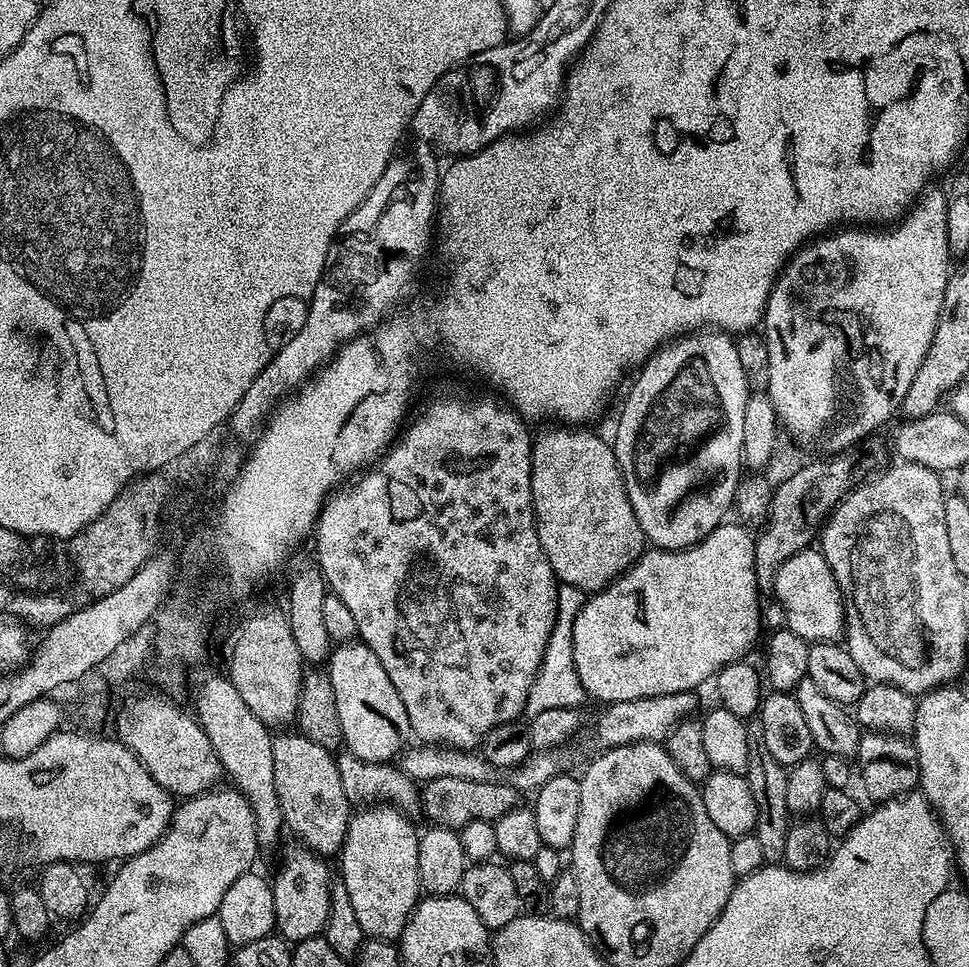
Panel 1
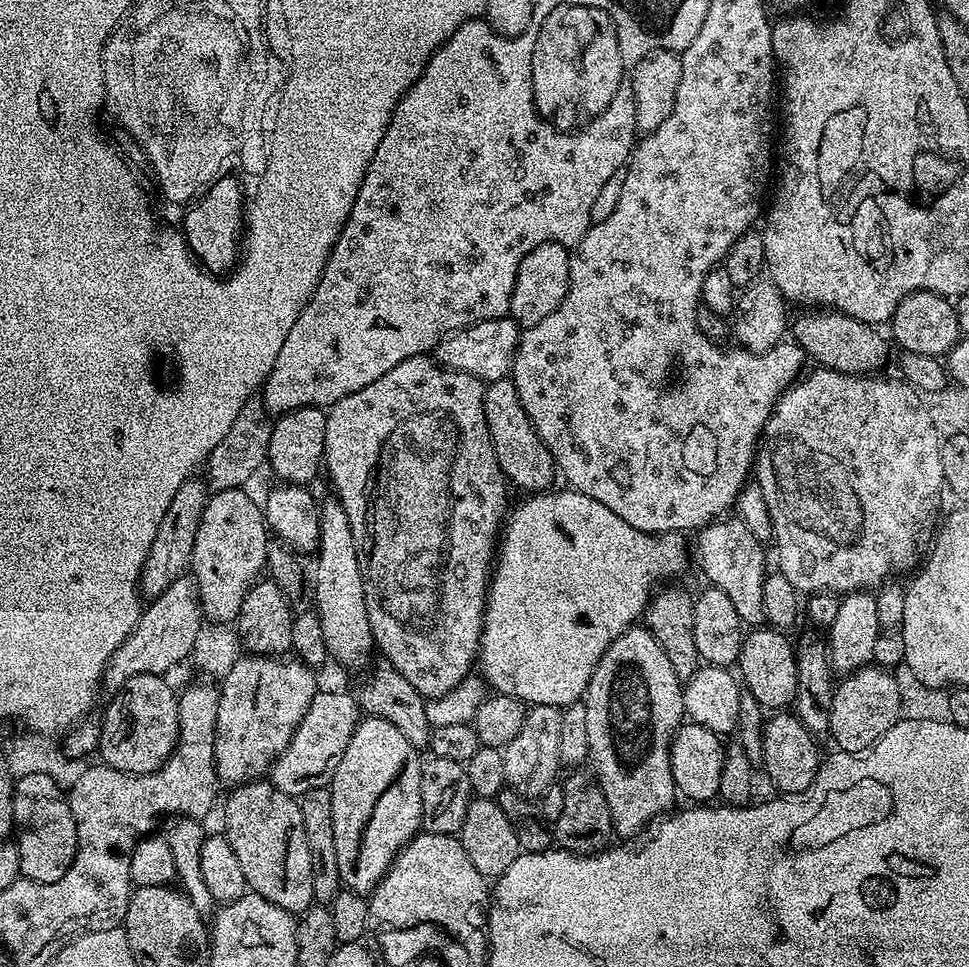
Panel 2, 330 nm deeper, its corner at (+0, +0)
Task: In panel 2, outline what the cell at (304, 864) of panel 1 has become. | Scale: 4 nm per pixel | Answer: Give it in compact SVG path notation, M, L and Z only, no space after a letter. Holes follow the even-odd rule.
M261 778L245 782L228 796L224 804L223 835L228 837L234 855L242 866L242 874L246 874L249 889L257 892L266 902L274 902L274 906L282 906L282 910L299 914L313 907L314 882L312 881L312 855L306 842L306 826L302 826L302 810L299 799L282 790L278 790L267 779Z

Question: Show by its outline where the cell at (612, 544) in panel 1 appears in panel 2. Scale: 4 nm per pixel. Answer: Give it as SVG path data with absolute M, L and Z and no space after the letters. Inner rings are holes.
M512 379L494 381L485 387L484 413L490 438L494 442L494 454L504 472L505 481L513 489L521 488L524 494L549 491L553 487L552 472L554 476L552 456L534 430Z

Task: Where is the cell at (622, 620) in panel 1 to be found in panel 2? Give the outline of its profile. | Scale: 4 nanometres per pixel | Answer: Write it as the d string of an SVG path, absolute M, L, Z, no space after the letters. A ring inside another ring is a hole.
M549 490L528 494L523 497L520 505L509 511L503 525L502 535L498 540L498 551L494 556L494 567L490 572L488 585L488 598L484 606L484 629L480 631L480 647L478 649L478 668L486 681L487 687L493 693L501 696L513 696L524 701L525 705L541 704L542 706L554 706L561 710L570 704L575 704L588 690L588 683L599 666L602 654L611 646L625 630L633 627L643 617L644 609L648 607L658 586L663 585L671 576L676 576L684 567L690 564L690 544L679 532L643 532L634 530L630 522L622 522L614 510L602 506L594 498L575 490L568 492L556 492Z

